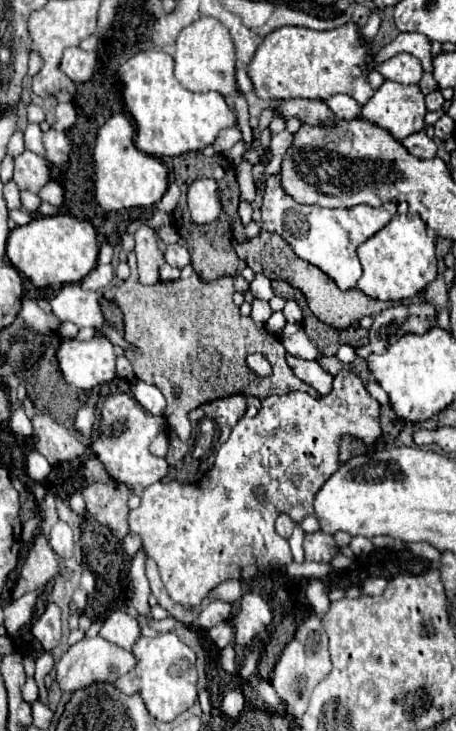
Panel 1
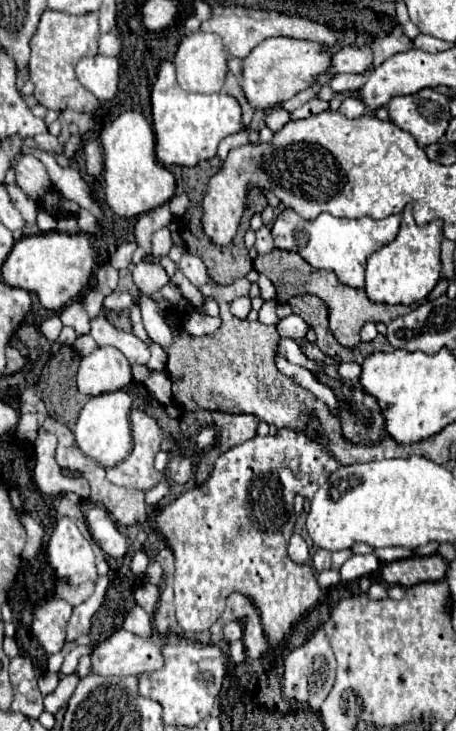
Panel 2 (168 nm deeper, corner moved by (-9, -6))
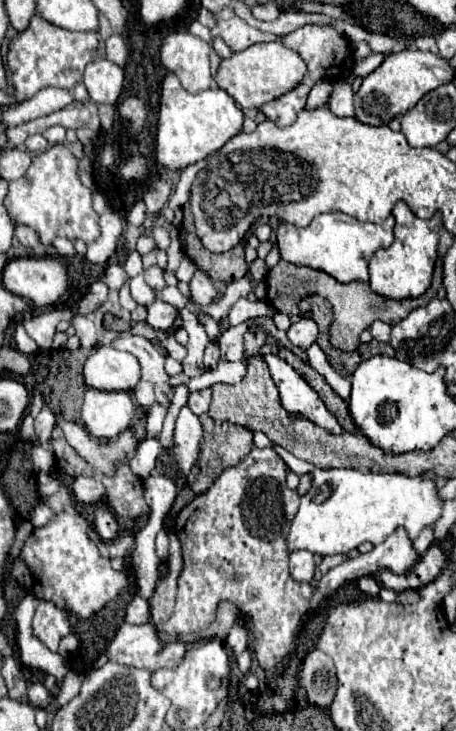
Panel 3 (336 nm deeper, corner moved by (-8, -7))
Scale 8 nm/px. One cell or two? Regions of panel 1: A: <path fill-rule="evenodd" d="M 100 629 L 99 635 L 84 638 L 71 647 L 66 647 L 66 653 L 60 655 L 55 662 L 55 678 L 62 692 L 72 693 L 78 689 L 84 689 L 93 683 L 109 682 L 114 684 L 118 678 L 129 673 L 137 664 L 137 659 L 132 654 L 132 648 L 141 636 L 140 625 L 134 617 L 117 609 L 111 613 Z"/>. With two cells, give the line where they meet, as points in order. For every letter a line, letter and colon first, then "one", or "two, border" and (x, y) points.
A: two, border (99, 635), (115, 644), (130, 650)

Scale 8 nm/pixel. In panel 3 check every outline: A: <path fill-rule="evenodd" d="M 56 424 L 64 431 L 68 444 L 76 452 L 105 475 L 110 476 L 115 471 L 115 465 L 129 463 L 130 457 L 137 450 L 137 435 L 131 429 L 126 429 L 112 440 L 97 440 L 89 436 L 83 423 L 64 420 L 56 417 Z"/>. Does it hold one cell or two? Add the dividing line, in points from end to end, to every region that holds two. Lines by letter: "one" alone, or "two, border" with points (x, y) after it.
A: one

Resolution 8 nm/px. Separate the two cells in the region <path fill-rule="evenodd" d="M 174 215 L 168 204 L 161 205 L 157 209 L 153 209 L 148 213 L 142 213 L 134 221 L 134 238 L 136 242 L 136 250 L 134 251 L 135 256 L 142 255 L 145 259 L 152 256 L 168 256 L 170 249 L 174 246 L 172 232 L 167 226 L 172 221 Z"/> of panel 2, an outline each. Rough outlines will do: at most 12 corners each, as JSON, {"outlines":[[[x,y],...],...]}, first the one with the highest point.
{"outlines":[[[168,204],[134,221],[135,256],[152,254],[152,238],[174,215]],[[167,227],[152,238],[152,256],[168,256],[174,246]]]}

